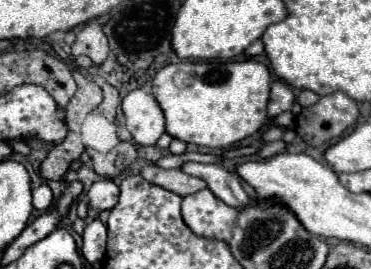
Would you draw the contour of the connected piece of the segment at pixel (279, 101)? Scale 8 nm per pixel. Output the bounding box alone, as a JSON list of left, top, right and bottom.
[267,82,295,118]

